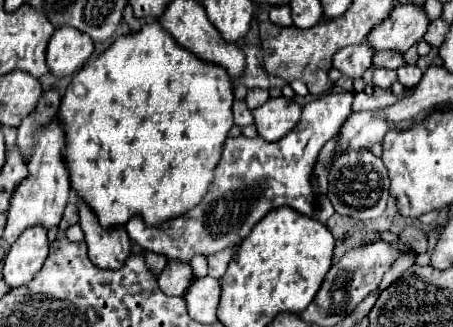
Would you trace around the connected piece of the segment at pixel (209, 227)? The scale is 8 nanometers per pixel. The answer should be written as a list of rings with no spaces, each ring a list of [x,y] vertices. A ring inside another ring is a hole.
[[[355,91],[323,93],[305,105],[299,125],[275,143],[261,137],[249,139],[245,135],[229,137],[223,145],[221,163],[215,169],[209,195],[197,207],[193,215],[167,219],[155,227],[145,225],[141,217],[131,217],[125,223],[129,237],[145,251],[165,253],[169,259],[189,261],[193,255],[213,255],[229,245],[239,245],[269,211],[277,207],[291,207],[303,215],[311,215],[318,200],[311,189],[311,169],[321,147],[337,135],[343,121],[351,115]],[[281,185],[285,195],[277,195],[273,189]],[[209,213],[209,219],[207,219]]]

